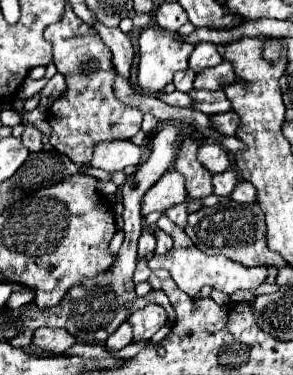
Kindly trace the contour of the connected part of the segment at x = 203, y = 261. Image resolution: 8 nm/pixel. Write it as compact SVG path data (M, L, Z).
M165 213L157 221L157 227L163 229L165 233L169 233L175 243L173 243L173 249L169 253L151 257L149 269L167 269L171 273L171 277L175 279L175 283L181 285L181 289L185 293L199 293L203 285L211 285L213 289L223 291L223 293L233 293L235 289L257 289L267 279L267 267L245 267L245 265L239 265L239 263L235 263L223 255L213 255L213 257L205 255L195 245L191 245L191 239L185 235L185 231L175 227L167 219Z

